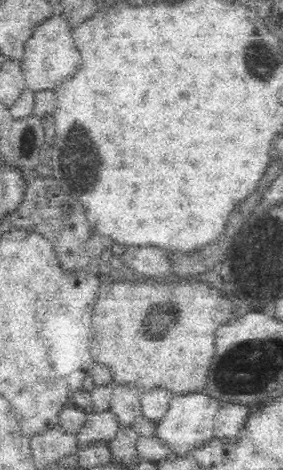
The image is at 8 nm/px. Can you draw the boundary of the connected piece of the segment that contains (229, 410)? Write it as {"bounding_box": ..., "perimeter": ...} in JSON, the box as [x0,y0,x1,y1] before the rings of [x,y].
{"bounding_box":[212,403,250,438],"perimeter":[[[244,403],[220,405],[212,418],[212,436],[225,438],[239,434],[250,411],[250,406]]]}

